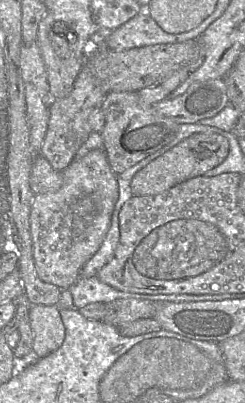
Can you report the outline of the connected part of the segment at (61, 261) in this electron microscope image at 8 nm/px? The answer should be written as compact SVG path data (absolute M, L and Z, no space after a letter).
M104 149L75 158L62 173L63 183L58 190L34 194L29 224L38 277L60 289L70 289L105 238L118 199L118 183Z

